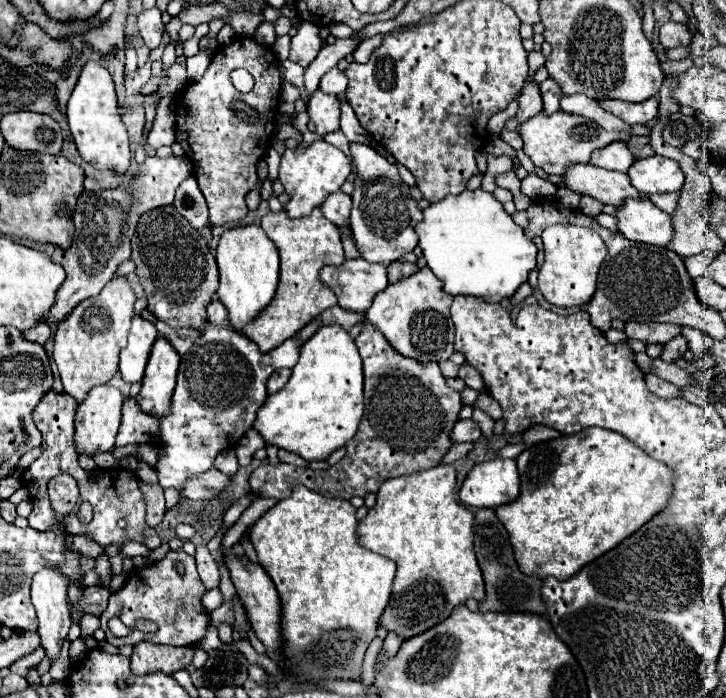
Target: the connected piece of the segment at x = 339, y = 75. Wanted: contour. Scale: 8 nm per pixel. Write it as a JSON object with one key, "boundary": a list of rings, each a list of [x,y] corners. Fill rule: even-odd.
{"boundary":[[[336,66],[330,68],[330,70],[322,76],[322,80],[320,80],[320,90],[326,92],[326,94],[334,94],[334,96],[338,96],[340,92],[344,92],[346,86],[348,86],[346,74],[344,74],[342,70],[338,70]]]}

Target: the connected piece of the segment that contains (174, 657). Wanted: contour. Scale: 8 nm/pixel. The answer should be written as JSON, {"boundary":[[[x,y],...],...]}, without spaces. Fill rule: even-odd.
{"boundary":[[[140,642],[134,646],[134,652],[130,656],[130,668],[134,676],[152,674],[152,672],[164,672],[172,676],[178,670],[184,670],[190,666],[194,656],[194,648],[174,648],[174,646],[160,646],[152,642]]]}

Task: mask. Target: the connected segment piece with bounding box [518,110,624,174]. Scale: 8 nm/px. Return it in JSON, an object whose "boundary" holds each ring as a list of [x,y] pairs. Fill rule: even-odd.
{"boundary":[[[562,110],[554,112],[552,116],[546,116],[544,112],[532,116],[530,120],[526,120],[526,124],[520,124],[518,134],[524,140],[524,154],[534,162],[534,166],[542,168],[546,174],[564,174],[568,164],[588,162],[590,152],[624,138],[618,132],[606,132],[588,118],[582,118],[578,114],[568,114]]]}

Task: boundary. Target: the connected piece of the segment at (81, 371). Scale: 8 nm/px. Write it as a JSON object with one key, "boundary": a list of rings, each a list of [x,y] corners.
{"boundary":[[[114,278],[98,296],[80,302],[74,312],[58,324],[52,354],[64,384],[64,392],[70,394],[76,404],[80,404],[94,386],[106,384],[118,374],[118,352],[126,346],[130,320],[136,314],[134,302],[136,294],[128,280]]]}

